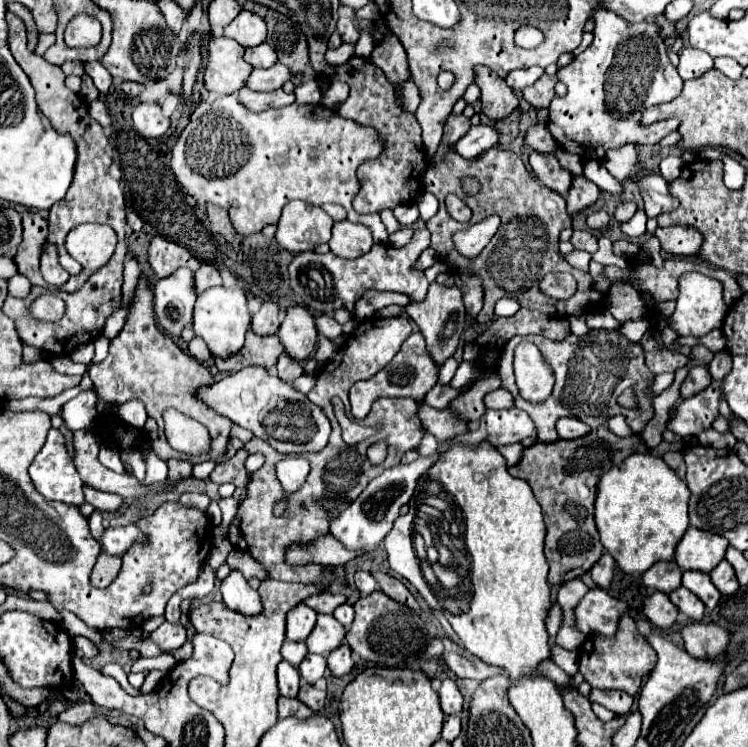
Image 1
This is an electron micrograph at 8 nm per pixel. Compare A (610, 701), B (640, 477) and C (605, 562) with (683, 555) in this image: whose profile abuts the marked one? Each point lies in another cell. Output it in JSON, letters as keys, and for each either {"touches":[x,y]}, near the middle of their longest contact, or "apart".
{"A":"apart","B":{"touches":[679,541]},"C":"apart"}

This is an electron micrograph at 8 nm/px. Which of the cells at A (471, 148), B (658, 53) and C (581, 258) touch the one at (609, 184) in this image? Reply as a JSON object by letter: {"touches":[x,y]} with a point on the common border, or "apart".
{"A":"apart","B":{"touches":[592,160]},"C":"apart"}

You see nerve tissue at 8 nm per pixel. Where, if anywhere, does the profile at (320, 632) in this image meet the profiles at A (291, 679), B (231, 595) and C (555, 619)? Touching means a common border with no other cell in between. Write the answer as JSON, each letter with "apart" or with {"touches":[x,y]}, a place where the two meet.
{"A":"apart","B":"apart","C":"apart"}

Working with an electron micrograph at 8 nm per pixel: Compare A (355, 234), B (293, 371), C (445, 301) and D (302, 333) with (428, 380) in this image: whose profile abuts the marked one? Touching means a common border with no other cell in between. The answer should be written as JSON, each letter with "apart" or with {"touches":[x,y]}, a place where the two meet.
{"A":"apart","B":"apart","C":{"touches":[426,349]},"D":"apart"}

